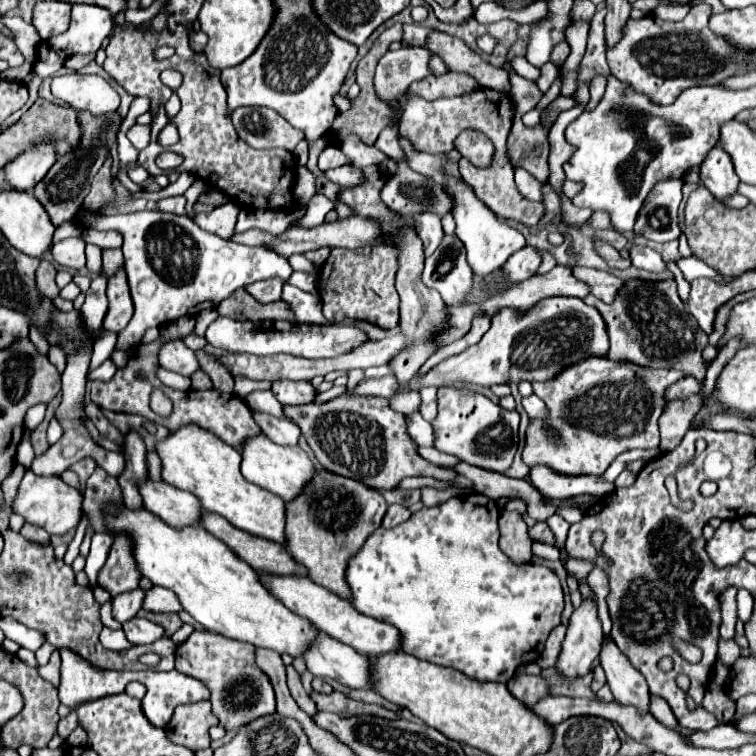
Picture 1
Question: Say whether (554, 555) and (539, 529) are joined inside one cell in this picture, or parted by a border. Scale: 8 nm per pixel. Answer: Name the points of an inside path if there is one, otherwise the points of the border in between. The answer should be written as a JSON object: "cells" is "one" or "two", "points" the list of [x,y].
{"cells":"two","points":[[533,542],[540,542],[541,544],[553,545]]}

